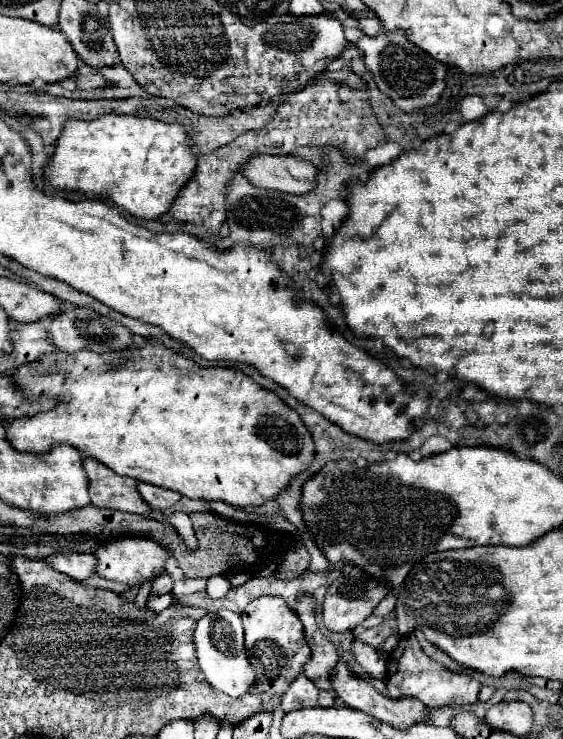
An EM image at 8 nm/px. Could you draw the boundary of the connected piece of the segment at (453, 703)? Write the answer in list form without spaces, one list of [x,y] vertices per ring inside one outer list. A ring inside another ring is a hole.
[[[403,635],[399,639],[399,645],[391,653],[391,667],[387,675],[387,695],[391,699],[399,697],[415,697],[423,701],[429,709],[441,709],[441,707],[461,707],[477,701],[477,693],[481,689],[481,683],[473,677],[453,673],[439,663],[431,661],[423,651],[421,645],[417,643],[415,635]],[[397,665],[397,671],[395,671]]]

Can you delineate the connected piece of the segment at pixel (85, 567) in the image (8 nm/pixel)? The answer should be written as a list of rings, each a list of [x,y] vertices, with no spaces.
[[[71,553],[71,555],[53,555],[45,559],[49,565],[53,565],[57,571],[73,577],[75,581],[85,581],[87,577],[95,575],[97,557],[87,553]]]

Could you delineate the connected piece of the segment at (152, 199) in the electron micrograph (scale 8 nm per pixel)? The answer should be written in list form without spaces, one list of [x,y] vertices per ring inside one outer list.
[[[121,113],[99,115],[91,121],[69,119],[57,139],[57,149],[43,169],[43,181],[53,189],[79,191],[91,197],[105,197],[117,207],[125,209],[137,219],[157,219],[171,207],[179,189],[195,171],[197,157],[191,153],[193,143],[177,123],[163,123],[155,119],[141,119]]]

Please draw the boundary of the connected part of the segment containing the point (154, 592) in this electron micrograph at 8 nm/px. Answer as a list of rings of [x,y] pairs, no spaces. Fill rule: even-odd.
[[[163,575],[163,577],[155,579],[153,585],[151,585],[151,593],[149,593],[151,597],[157,597],[161,593],[171,593],[171,577],[169,575]]]

